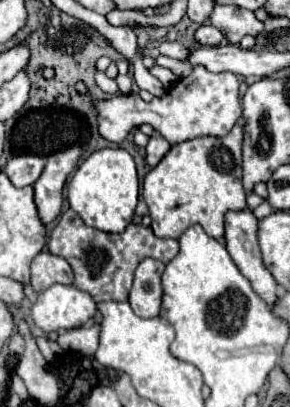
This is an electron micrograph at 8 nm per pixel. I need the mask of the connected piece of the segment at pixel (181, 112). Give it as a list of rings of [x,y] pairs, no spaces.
[[[195,67],[189,77],[179,79],[173,87],[165,91],[163,97],[155,97],[145,103],[139,95],[113,95],[109,99],[95,99],[93,107],[97,111],[99,135],[107,141],[121,143],[133,127],[149,123],[161,137],[171,145],[201,137],[201,135],[225,135],[241,117],[239,101],[239,81],[233,73],[209,73],[203,67]]]

